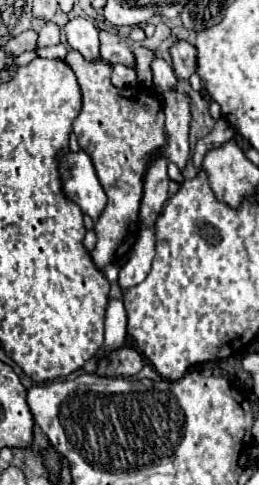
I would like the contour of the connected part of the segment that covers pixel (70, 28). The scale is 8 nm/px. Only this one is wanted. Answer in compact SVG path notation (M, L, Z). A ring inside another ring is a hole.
M71 18L65 26L67 44L77 50L85 60L101 60L99 56L99 30L91 18Z

